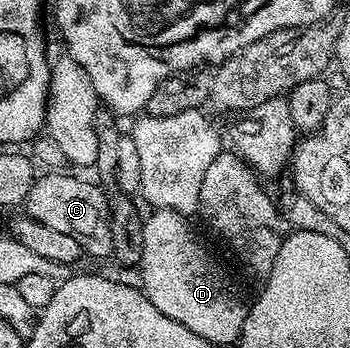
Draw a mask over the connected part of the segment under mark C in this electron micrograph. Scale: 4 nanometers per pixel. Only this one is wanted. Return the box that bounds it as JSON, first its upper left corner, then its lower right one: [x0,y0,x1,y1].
[24,172,113,255]

